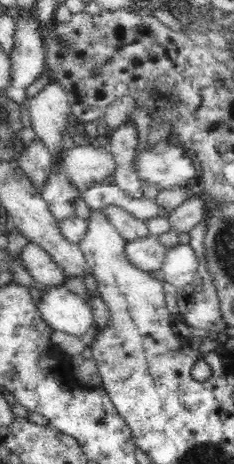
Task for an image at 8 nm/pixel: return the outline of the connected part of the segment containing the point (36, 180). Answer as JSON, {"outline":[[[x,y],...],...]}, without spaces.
{"outline":[[[38,138],[33,139],[33,145],[18,157],[19,166],[25,172],[25,176],[33,181],[33,186],[37,186],[38,193],[41,195],[43,184],[51,171],[50,165],[52,157],[48,147],[45,146]]]}

